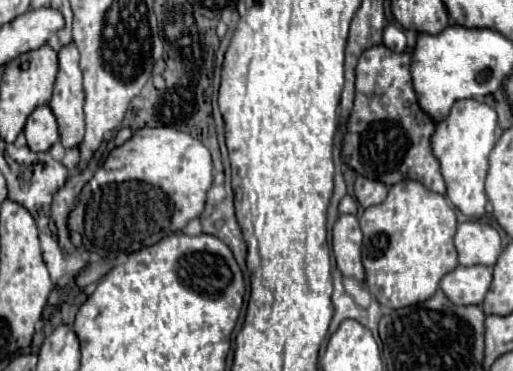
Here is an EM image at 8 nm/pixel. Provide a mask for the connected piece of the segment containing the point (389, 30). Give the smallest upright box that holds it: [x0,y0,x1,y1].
[383,24,407,52]

